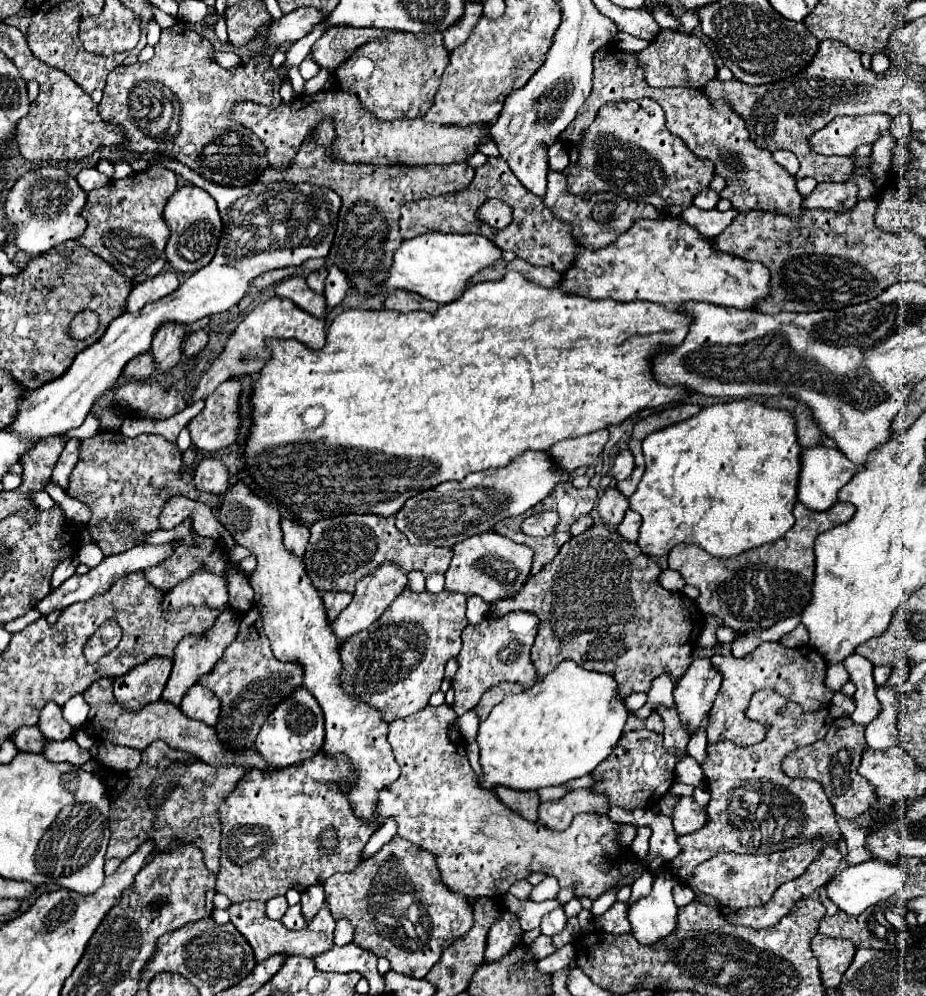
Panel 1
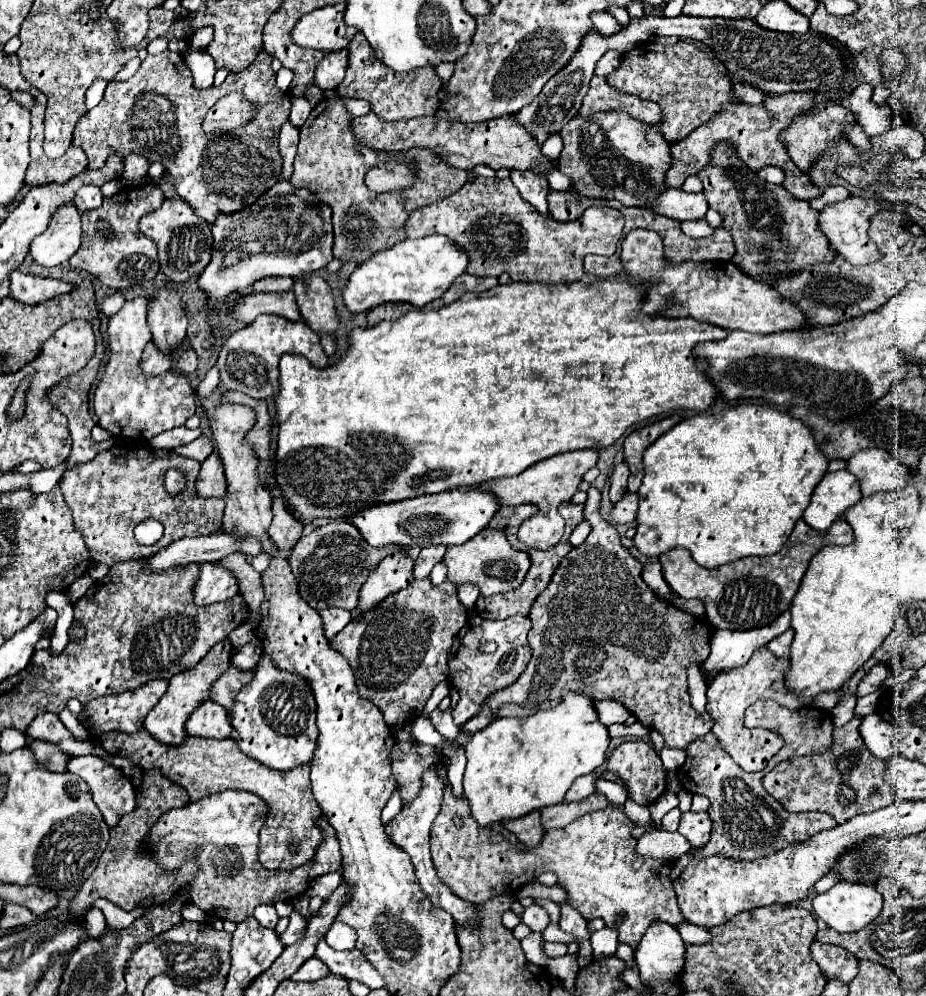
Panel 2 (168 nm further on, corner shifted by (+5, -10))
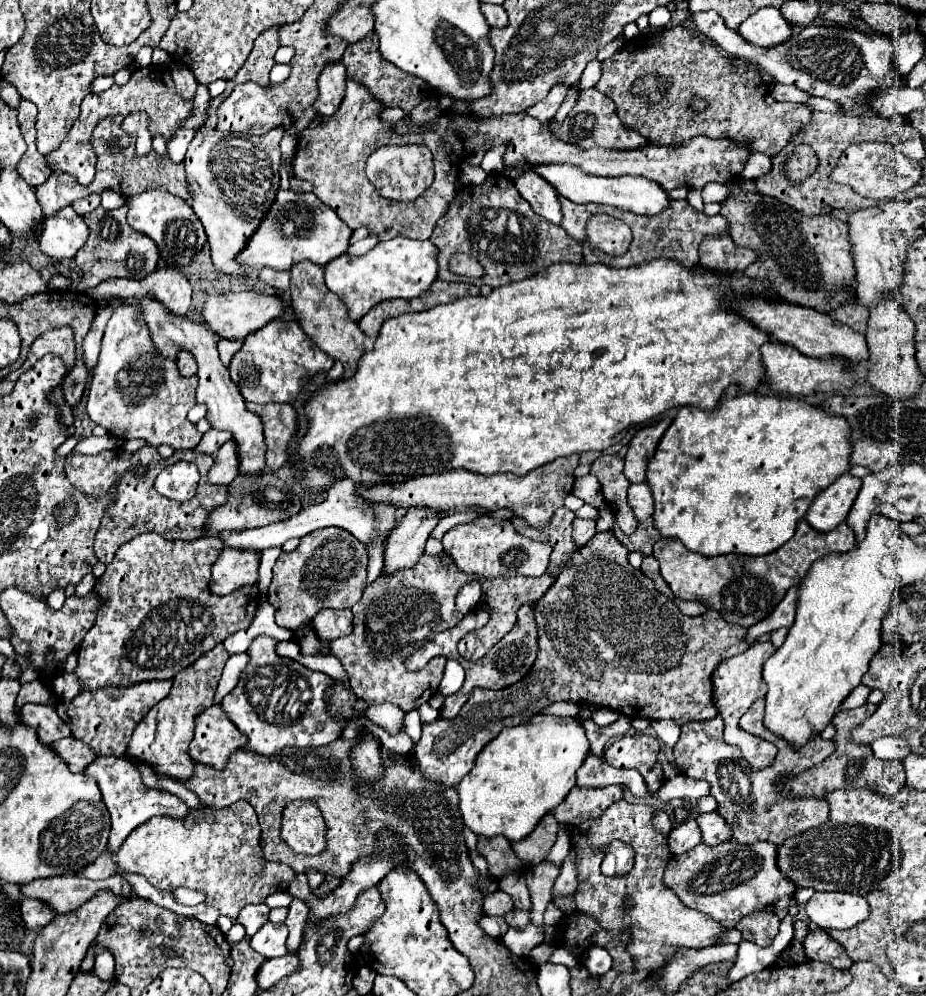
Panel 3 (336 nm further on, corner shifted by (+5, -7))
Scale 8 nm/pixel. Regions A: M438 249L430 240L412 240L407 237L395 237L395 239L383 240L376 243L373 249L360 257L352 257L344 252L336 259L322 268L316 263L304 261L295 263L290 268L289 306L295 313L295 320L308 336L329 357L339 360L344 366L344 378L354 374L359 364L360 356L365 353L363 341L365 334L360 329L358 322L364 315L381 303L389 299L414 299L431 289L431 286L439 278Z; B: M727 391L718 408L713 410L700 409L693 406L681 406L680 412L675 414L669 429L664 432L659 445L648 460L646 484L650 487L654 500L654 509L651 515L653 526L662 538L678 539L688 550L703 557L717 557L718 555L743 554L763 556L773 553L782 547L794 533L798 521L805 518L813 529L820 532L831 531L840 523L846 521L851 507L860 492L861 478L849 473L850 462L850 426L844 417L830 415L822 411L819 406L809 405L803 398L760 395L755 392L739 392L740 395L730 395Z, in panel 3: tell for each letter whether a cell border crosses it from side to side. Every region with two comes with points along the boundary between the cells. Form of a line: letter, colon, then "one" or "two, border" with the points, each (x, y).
A: two, border (325, 268), (323, 270), (325, 285), (342, 301), (347, 314), (357, 322)
B: two, border (848, 472), (840, 474), (809, 502), (807, 511), (804, 514), (805, 517)

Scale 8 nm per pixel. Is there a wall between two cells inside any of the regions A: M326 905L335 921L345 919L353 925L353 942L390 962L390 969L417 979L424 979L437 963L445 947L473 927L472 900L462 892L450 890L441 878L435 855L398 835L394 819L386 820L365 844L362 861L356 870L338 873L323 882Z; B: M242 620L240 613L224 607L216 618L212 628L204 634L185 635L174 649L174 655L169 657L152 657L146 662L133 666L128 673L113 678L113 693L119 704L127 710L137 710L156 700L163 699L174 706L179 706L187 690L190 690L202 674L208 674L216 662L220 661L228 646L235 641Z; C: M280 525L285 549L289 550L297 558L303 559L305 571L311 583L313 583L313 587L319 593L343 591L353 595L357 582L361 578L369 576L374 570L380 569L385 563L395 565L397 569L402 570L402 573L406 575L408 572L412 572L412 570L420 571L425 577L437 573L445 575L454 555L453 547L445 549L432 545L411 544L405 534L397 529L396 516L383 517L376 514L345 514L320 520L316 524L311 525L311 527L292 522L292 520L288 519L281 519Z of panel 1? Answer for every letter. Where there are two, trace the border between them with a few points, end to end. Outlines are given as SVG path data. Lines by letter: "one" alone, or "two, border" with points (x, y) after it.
A: two, border (397, 835), (372, 855), (362, 859)
B: two, border (172, 658), (170, 674), (161, 692), (162, 698)
C: two, border (308, 527), (309, 537), (302, 556), (303, 558)

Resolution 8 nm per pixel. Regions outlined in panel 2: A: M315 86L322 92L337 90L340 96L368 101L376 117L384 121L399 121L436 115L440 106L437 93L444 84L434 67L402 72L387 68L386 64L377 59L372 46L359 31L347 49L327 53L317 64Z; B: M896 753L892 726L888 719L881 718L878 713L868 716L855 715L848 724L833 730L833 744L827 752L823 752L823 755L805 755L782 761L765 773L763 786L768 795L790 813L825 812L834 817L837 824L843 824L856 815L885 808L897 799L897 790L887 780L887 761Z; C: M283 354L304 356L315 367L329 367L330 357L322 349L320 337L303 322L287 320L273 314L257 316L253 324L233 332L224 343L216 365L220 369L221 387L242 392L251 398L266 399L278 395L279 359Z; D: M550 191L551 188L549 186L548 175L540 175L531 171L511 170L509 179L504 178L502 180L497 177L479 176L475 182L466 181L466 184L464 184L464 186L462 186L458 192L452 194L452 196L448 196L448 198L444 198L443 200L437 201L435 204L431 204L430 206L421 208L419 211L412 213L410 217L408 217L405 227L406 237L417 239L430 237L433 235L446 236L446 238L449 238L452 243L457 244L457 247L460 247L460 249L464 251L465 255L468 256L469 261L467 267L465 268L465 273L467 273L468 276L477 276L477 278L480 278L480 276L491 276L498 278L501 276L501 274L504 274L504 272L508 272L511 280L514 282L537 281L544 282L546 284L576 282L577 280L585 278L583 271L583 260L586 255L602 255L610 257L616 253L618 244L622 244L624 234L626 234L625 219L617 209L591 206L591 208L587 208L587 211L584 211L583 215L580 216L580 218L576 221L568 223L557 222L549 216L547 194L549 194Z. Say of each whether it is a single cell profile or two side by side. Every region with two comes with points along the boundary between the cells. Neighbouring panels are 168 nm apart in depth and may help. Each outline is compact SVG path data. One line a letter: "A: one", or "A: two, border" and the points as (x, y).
A: two, border (347, 49), (346, 69), (343, 79), (337, 85), (337, 89)
B: two, border (863, 716), (859, 724), (859, 733), (865, 747), (871, 753), (886, 761)
C: one
D: two, border (508, 179), (526, 201), (542, 214), (548, 215)

